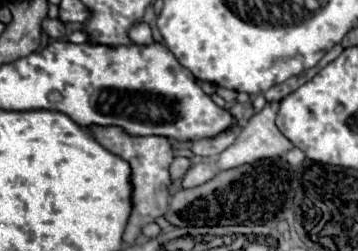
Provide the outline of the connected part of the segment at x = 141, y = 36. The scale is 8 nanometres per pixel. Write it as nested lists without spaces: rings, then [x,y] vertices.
[[[140,21],[133,26],[135,28],[131,27],[128,33],[129,38],[133,43],[138,45],[149,45],[154,41],[151,28],[148,24]]]

